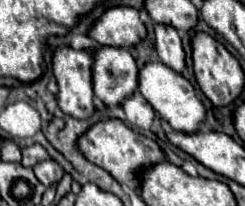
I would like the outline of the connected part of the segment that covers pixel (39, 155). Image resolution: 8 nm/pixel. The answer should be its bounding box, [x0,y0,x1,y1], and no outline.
[21,143,49,167]

